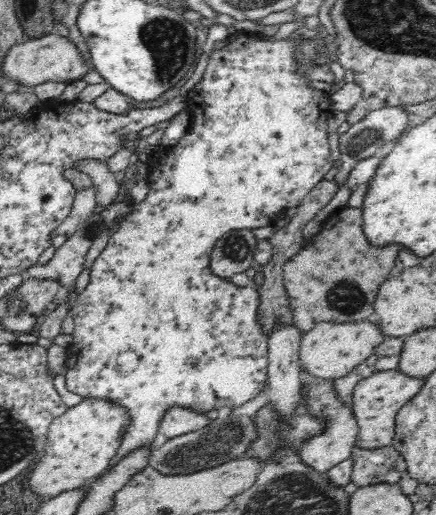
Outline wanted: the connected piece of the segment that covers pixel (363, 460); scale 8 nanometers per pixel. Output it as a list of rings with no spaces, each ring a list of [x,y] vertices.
[[[356,445],[351,458],[353,458],[351,481],[359,488],[381,482],[394,484],[405,473],[405,461],[393,447],[365,449]]]

